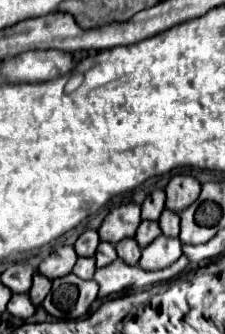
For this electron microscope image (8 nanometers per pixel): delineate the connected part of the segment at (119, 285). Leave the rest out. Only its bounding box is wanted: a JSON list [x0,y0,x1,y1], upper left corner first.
[94,256,188,298]

